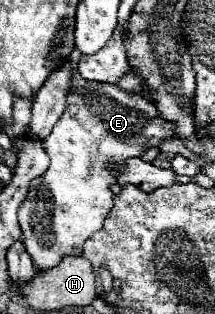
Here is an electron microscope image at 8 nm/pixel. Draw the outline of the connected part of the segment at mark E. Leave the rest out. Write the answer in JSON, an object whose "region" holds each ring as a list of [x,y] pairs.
{"region":[[[74,47],[70,53],[72,63],[72,87],[68,93],[68,107],[54,125],[52,133],[44,139],[44,149],[50,157],[50,167],[44,175],[34,179],[30,183],[30,193],[26,197],[26,203],[18,211],[22,235],[24,235],[24,247],[28,255],[32,257],[32,263],[38,271],[48,271],[56,267],[64,257],[68,255],[82,255],[84,241],[102,229],[104,219],[108,217],[112,209],[112,191],[110,185],[116,183],[116,175],[108,169],[110,163],[124,163],[130,157],[140,157],[150,145],[156,147],[162,139],[172,139],[176,127],[170,121],[164,121],[154,103],[144,99],[142,95],[130,95],[120,91],[116,85],[108,83],[88,83],[78,75],[78,61],[80,51]]]}

